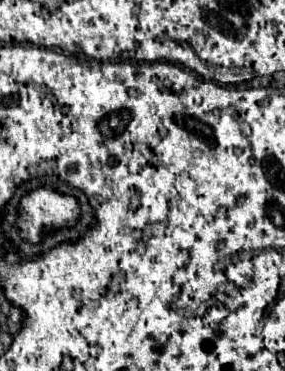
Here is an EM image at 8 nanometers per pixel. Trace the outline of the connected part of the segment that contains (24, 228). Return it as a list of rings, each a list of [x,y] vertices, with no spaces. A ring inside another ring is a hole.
[[[39,187],[37,191],[31,191],[21,199],[17,227],[21,229],[23,239],[37,243],[41,241],[43,229],[73,225],[79,213],[81,209],[75,197]]]

